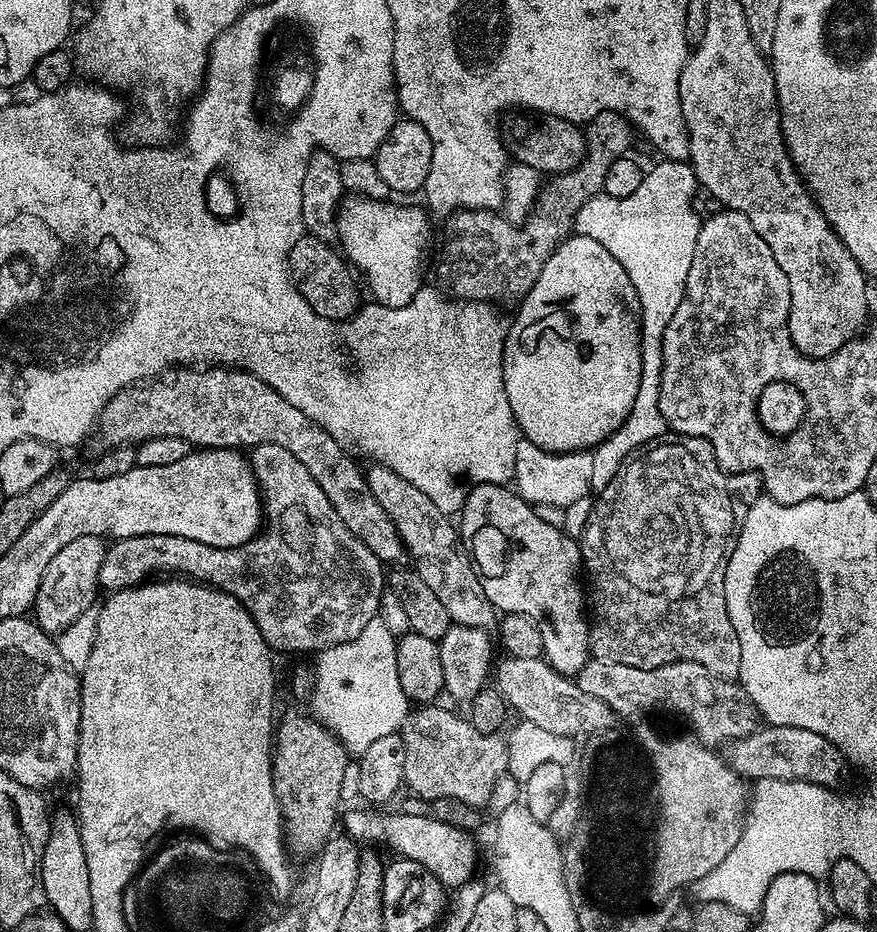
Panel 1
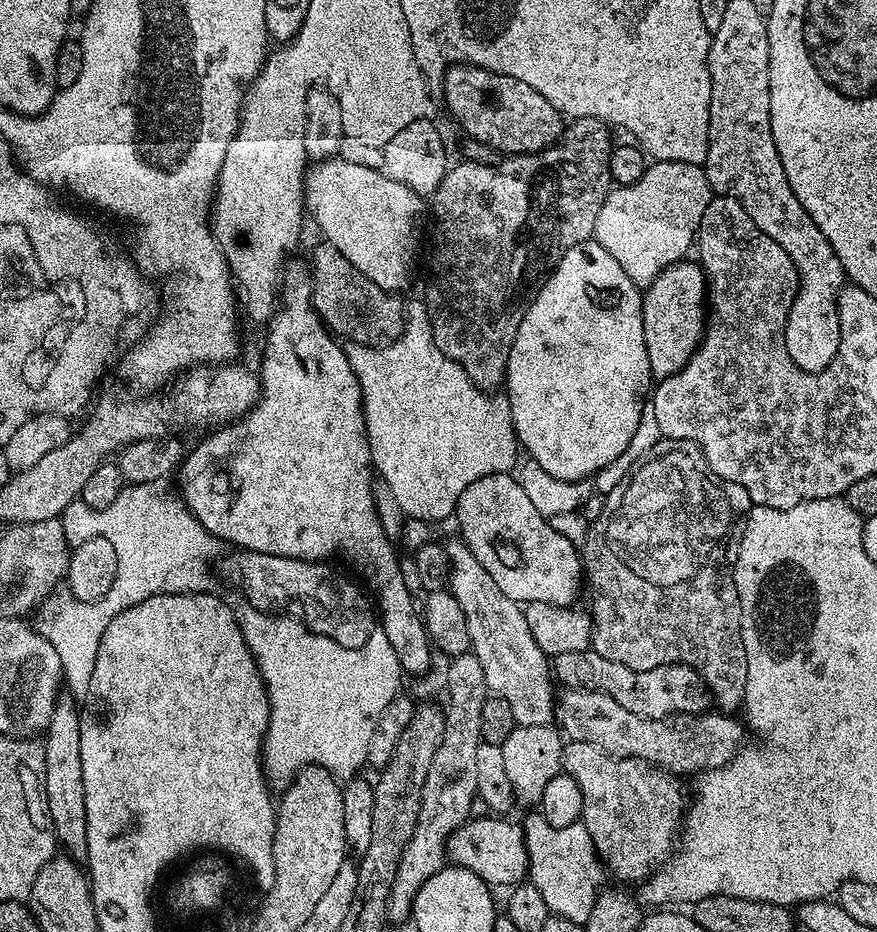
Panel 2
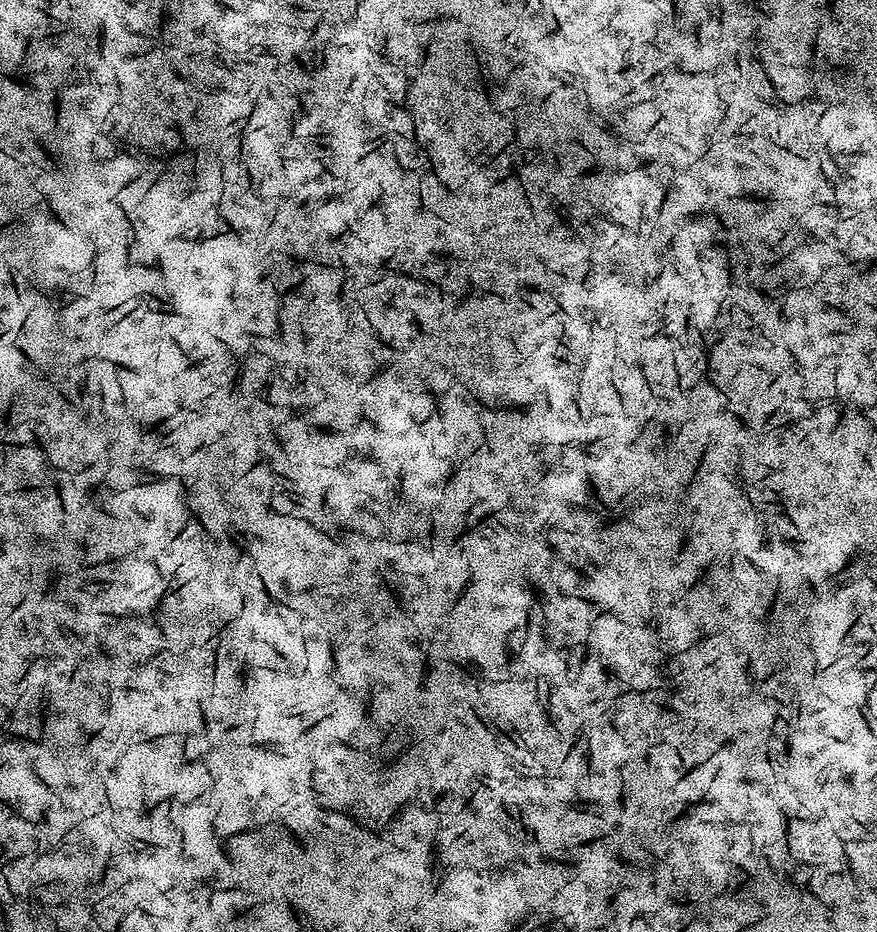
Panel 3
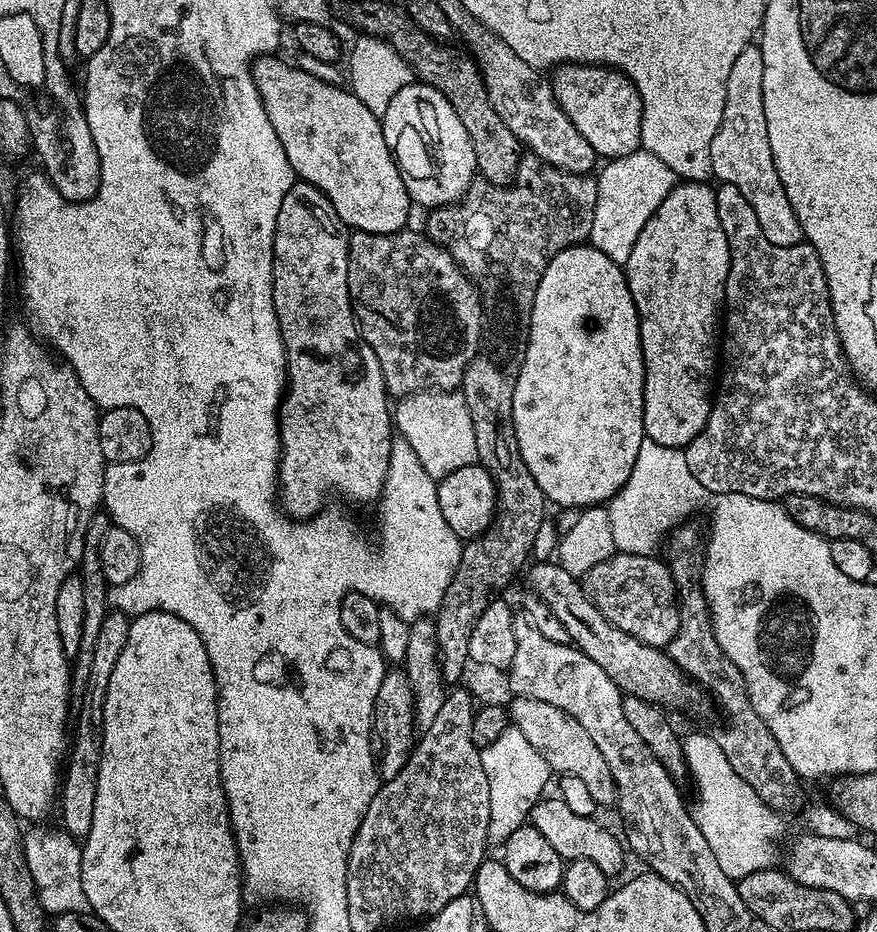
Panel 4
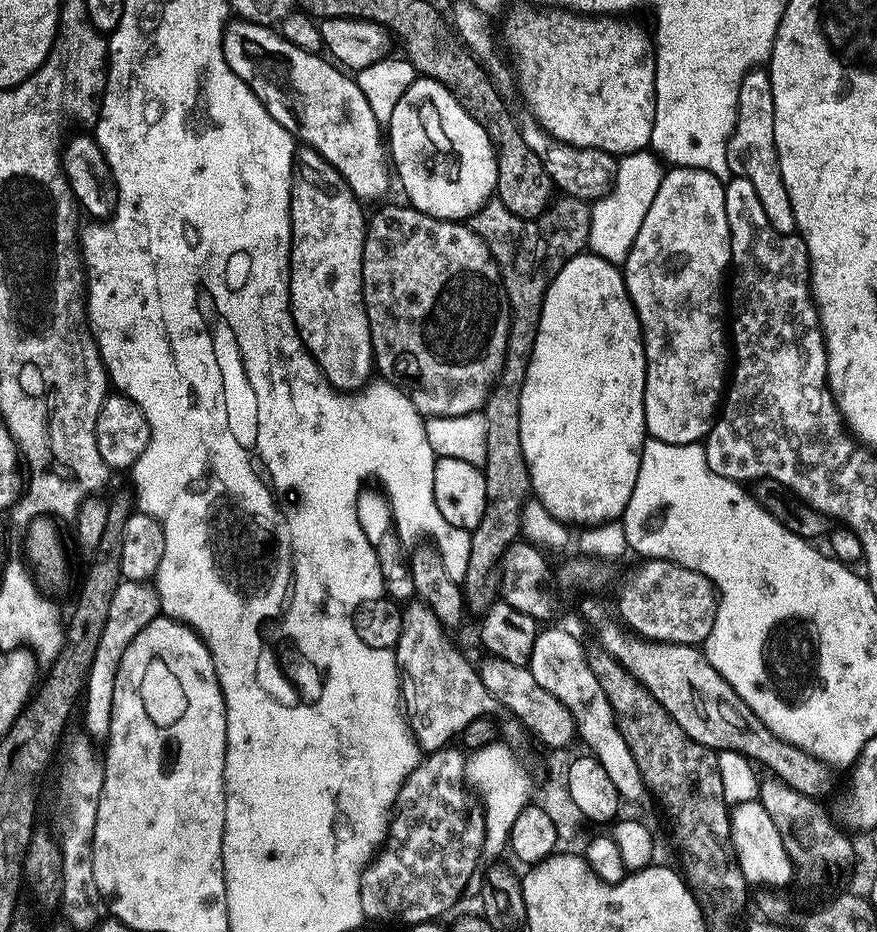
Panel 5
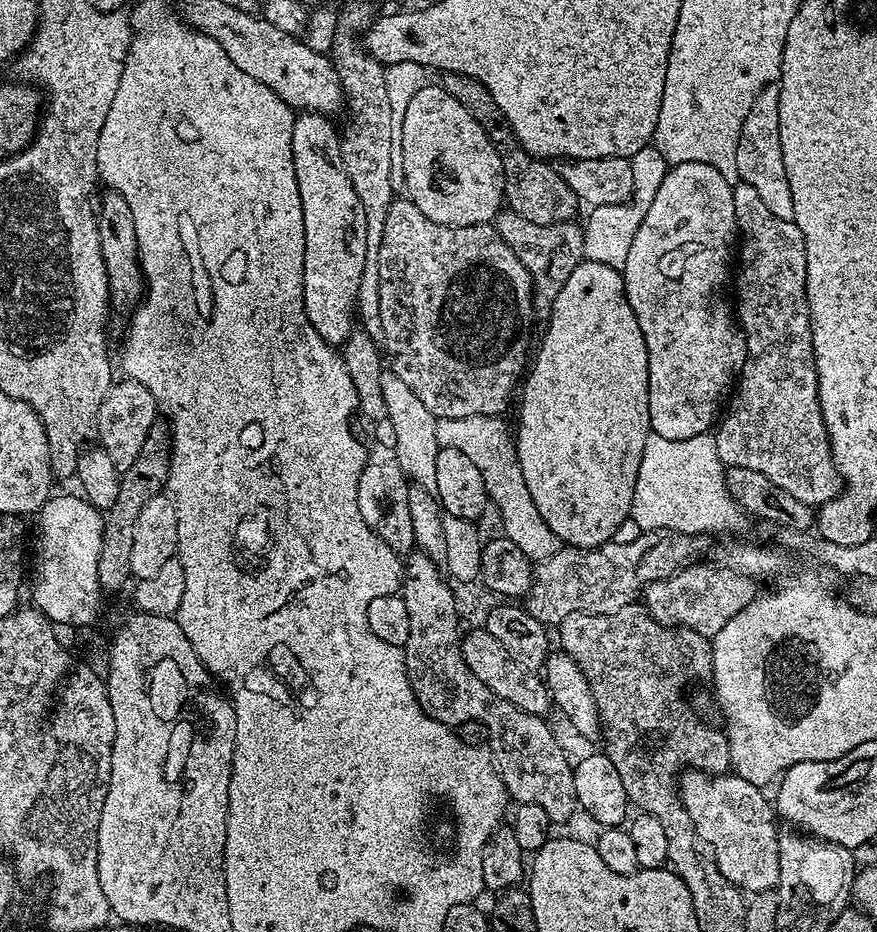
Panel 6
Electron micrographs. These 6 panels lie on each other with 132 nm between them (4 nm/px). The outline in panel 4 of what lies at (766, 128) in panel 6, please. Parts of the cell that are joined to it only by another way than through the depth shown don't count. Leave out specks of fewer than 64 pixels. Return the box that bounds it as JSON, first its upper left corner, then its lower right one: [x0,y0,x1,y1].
[710,43,804,244]

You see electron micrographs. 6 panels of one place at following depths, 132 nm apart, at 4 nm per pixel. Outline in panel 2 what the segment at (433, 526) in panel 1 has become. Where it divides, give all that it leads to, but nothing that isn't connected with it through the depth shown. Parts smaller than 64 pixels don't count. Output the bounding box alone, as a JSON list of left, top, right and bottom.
[447,539,554,718]

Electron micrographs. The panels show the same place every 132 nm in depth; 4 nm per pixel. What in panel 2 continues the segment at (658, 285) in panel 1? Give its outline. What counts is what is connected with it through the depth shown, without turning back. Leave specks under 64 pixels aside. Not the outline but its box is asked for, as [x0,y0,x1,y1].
[594,160,713,286]

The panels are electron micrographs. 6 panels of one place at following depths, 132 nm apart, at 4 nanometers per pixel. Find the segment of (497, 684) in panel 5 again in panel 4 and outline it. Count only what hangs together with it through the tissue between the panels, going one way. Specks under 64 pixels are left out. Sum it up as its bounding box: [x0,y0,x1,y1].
[508,695,617,806]

